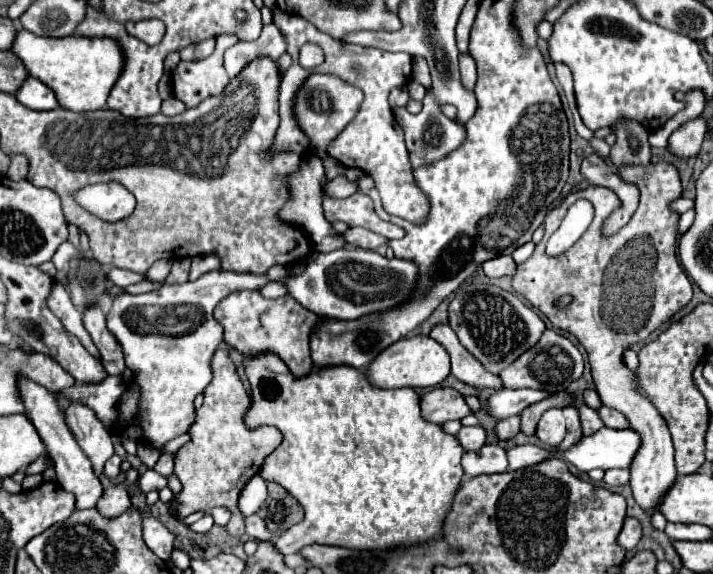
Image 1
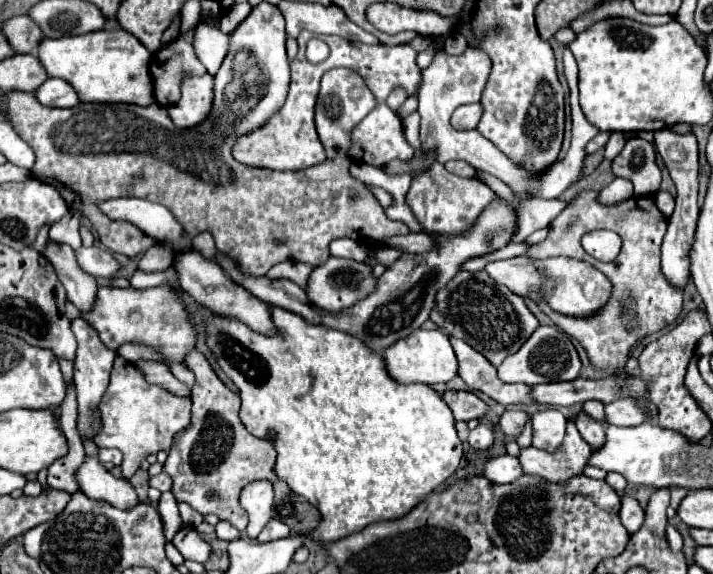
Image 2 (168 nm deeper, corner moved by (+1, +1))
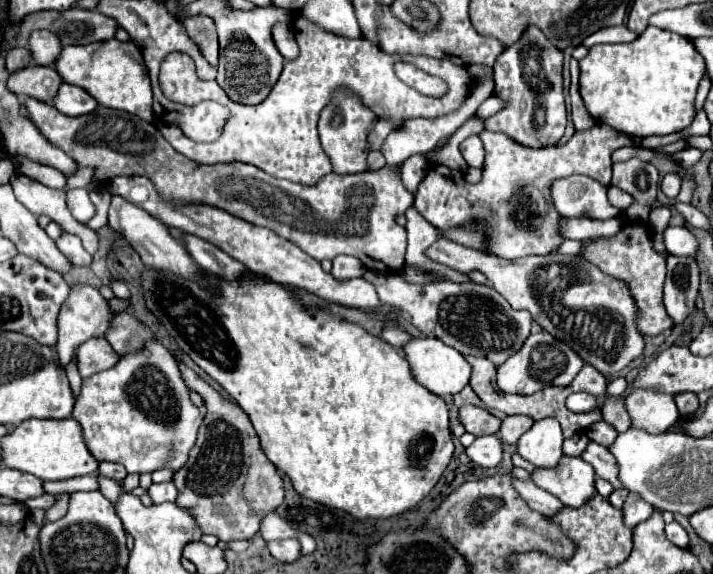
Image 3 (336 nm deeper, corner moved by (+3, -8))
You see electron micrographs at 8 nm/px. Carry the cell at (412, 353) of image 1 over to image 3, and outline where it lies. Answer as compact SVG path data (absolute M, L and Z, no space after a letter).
M413 338L407 346L405 346L405 356L411 364L411 370L417 378L417 382L421 382L427 390L439 394L439 396L447 396L447 394L457 394L461 392L471 378L471 366L467 364L465 356L461 352L457 352L455 348L439 342L437 338Z

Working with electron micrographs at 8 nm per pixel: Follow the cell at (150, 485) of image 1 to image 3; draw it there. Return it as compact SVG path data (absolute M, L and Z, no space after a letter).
M163 482L163 484L153 484L147 494L151 496L153 504L161 504L161 502L175 502L177 500L177 488L173 482Z

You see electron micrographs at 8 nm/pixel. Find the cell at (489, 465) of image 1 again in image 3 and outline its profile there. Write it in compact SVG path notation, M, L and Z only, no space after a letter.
M513 480L515 490L523 496L523 500L537 512L545 516L555 516L559 510L563 510L563 504L543 488L535 486L533 482L523 482L523 480Z

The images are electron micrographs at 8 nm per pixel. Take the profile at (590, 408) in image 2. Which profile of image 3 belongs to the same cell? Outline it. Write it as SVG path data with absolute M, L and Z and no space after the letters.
M601 420L601 422L595 422L595 424L587 430L587 436L589 436L589 440L593 440L593 442L605 446L605 448L609 448L611 442L615 442L617 432L615 432L607 422Z

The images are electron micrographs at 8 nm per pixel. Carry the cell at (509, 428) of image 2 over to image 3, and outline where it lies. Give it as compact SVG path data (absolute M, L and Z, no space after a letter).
M507 416L501 424L499 430L499 438L507 444L517 444L519 438L533 426L533 418L531 416Z

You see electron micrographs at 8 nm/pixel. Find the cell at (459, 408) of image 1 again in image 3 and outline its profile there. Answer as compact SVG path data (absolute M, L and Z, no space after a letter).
M461 406L459 408L459 420L463 422L465 430L473 436L485 436L485 434L497 434L501 420L489 414L485 408L479 406Z

